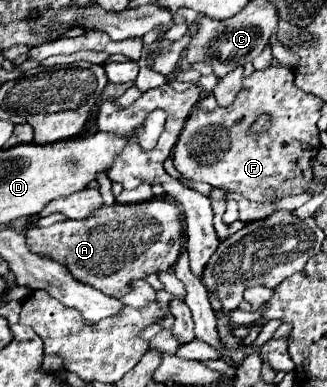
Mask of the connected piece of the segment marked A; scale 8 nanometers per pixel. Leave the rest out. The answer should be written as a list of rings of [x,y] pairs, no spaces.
[[[145,201],[133,205],[103,205],[99,207],[89,219],[83,221],[63,221],[51,227],[33,227],[27,231],[27,245],[33,253],[49,255],[61,265],[65,265],[71,275],[91,287],[97,287],[109,297],[121,297],[133,281],[145,279],[151,273],[169,271],[173,263],[179,259],[179,243],[181,243],[181,229],[179,229],[179,209],[175,203],[169,201]]]

